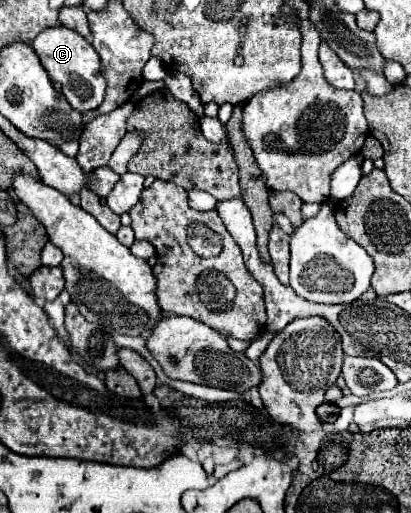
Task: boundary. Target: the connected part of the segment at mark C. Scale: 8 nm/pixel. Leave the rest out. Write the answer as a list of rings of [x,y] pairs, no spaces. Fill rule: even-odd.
[[[59,25],[59,27],[51,27],[51,29],[41,31],[31,41],[31,47],[37,53],[37,57],[41,59],[41,65],[47,71],[47,75],[51,77],[51,81],[61,85],[61,93],[73,105],[73,109],[85,113],[85,111],[91,111],[103,103],[107,81],[101,73],[101,59],[87,39],[83,39],[75,31]]]

